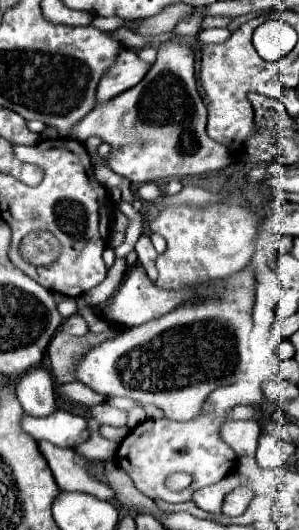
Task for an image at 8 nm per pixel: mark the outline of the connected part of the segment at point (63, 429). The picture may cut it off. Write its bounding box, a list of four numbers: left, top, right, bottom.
[20,410,88,448]

